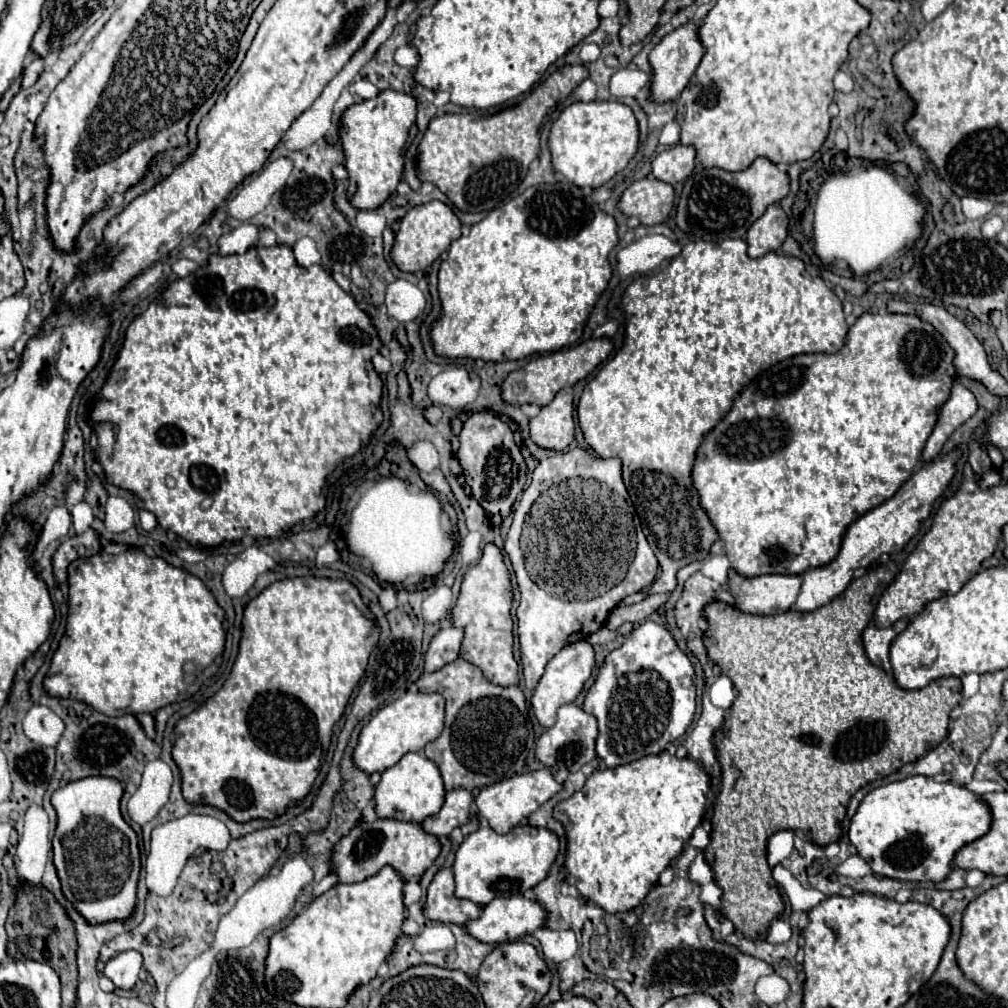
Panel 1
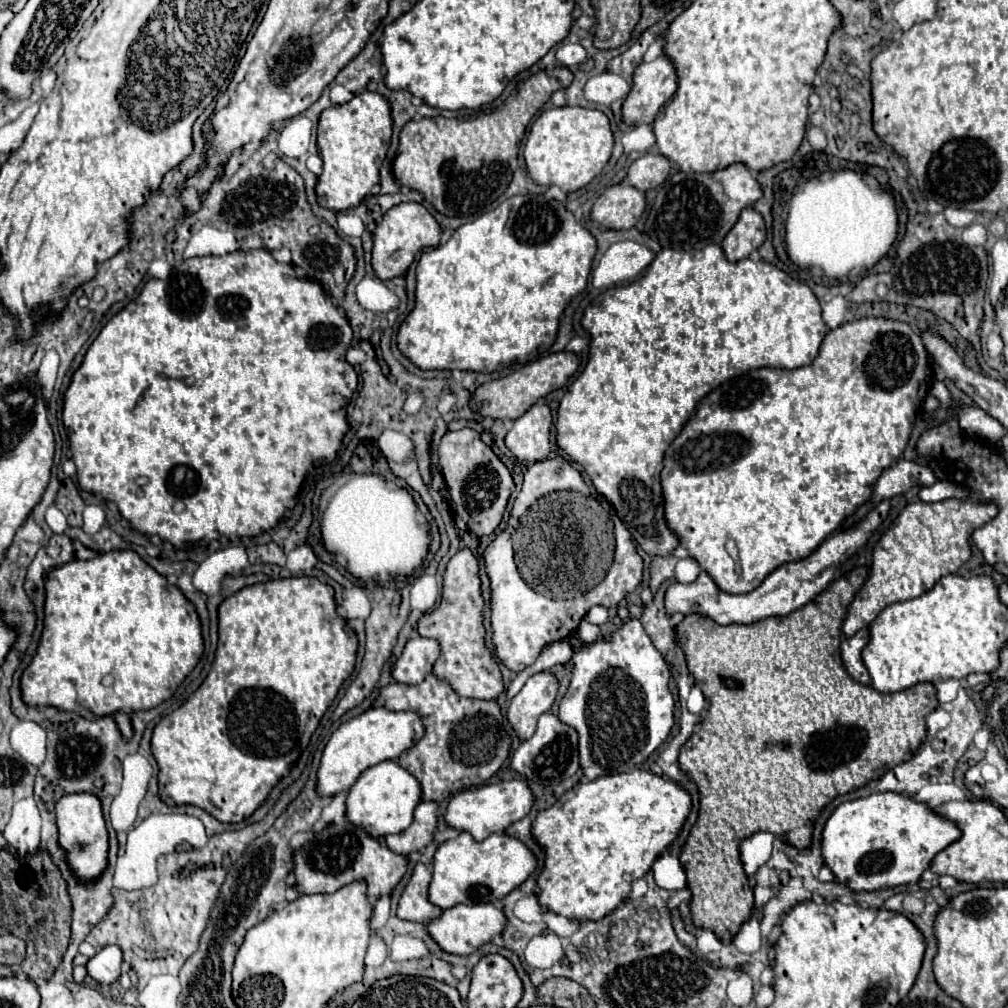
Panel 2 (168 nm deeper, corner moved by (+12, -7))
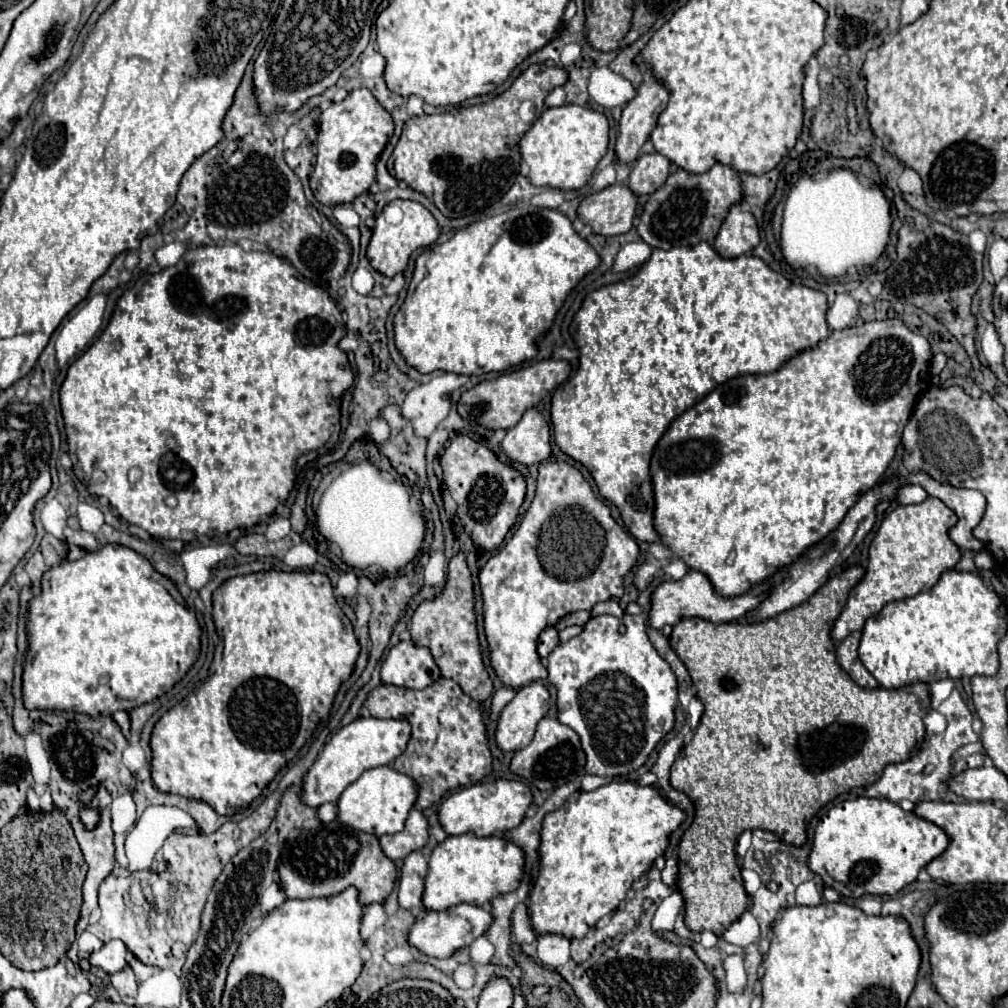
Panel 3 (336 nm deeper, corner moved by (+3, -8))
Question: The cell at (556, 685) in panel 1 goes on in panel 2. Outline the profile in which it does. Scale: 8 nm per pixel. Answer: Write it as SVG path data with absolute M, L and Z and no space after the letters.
M538 672L524 688L512 698L508 708L508 720L522 740L528 740L536 732L538 716L548 712L556 700L560 682L552 672Z

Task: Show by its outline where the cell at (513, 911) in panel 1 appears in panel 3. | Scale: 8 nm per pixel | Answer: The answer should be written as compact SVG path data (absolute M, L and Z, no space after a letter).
M459 903L459 905L453 905L445 911L427 911L423 913L423 917L419 917L409 935L407 935L407 941L411 947L419 949L421 953L425 955L431 955L431 957L451 957L457 949L463 949L467 947L473 939L481 937L487 927L491 925L491 913L481 909L481 907L475 907L475 905L469 905L469 903Z

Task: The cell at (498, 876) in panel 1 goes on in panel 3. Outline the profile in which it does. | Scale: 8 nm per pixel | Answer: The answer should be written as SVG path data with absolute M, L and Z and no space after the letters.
M447 837L433 849L429 857L429 871L425 875L423 889L423 907L427 911L443 911L459 903L485 907L493 897L517 889L521 877L523 851L515 843L505 841L503 837Z

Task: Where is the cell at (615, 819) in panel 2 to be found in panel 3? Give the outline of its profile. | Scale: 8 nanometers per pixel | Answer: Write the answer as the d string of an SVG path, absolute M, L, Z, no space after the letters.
M617 781L617 783L609 783L609 785L603 785L595 791L583 791L579 797L575 799L567 799L559 809L555 809L553 813L549 813L545 819L543 819L543 829L541 829L541 845L539 845L539 875L533 883L533 889L529 893L529 919L531 919L531 925L533 925L533 931L539 935L539 933L559 933L561 937L567 937L567 939L579 939L579 937L585 937L587 931L591 927L595 927L595 923L613 913L617 909L617 905L625 899L625 893L631 891L631 885L633 881L637 881L647 869L651 869L655 857L663 855L667 843L669 843L669 835L683 823L685 819L685 813L675 807L673 803L669 803L657 789L653 787L641 787L639 783L635 781Z

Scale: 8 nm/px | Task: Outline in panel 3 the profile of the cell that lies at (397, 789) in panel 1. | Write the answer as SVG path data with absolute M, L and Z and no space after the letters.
M383 765L383 767L373 767L365 771L355 783L351 783L339 797L337 801L337 817L341 823L353 827L353 829L363 829L365 833L371 833L375 837L381 835L393 835L403 831L405 819L417 799L417 787L411 777L397 773L395 769Z

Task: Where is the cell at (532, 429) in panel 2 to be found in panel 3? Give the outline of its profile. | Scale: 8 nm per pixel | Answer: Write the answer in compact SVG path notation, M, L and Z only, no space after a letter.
M527 409L521 421L507 429L501 449L511 461L523 465L537 465L551 455L549 425L537 409Z

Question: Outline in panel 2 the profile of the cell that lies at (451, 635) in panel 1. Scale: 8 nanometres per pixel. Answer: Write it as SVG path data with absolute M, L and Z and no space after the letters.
M414 634L406 642L402 656L394 664L392 678L396 682L410 686L420 684L432 672L432 666L438 660L438 656L440 656L440 644L436 640Z

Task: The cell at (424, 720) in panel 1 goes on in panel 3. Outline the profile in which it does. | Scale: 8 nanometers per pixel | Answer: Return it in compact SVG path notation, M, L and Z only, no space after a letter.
M359 717L353 723L345 725L331 737L331 741L317 755L315 763L303 777L301 783L301 801L309 807L319 807L323 803L333 803L345 791L347 785L359 779L359 775L371 767L389 765L395 757L405 751L405 745L411 737L411 727L407 721L399 719L375 719L375 717Z

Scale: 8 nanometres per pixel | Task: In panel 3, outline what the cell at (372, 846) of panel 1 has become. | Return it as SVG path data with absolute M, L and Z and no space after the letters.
M341 821L313 823L297 829L281 849L279 885L287 899L331 897L353 885L359 891L359 903L383 903L397 877L395 863L385 857L375 835L355 831Z

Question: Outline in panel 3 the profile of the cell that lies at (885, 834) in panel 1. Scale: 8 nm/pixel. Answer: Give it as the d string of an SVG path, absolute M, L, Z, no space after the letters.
M857 797L833 805L817 823L813 833L811 853L807 857L807 867L823 879L823 883L835 889L843 897L863 897L863 895L895 895L905 885L917 879L917 873L935 857L939 857L949 845L949 837L937 825L917 817L915 813L903 811L897 803L887 799Z

